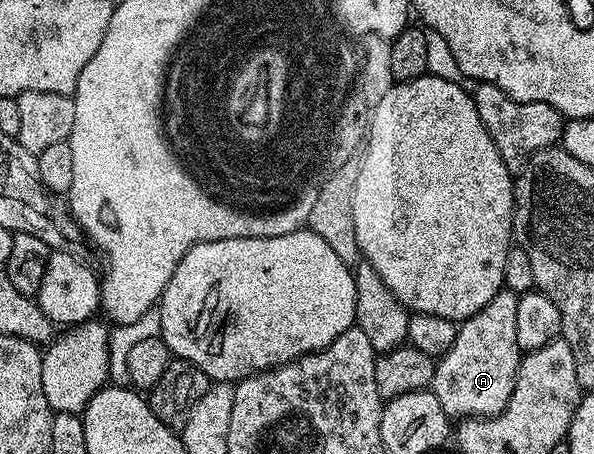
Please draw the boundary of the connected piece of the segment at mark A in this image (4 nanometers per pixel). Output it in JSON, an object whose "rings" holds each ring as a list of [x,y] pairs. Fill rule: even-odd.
{"rings":[[[506,287],[499,290],[477,315],[468,317],[459,325],[457,339],[453,339],[453,347],[449,347],[446,355],[438,358],[435,366],[435,374],[431,380],[429,389],[435,393],[437,402],[447,412],[451,419],[466,419],[469,417],[496,417],[509,403],[509,395],[513,395],[515,376],[519,370],[519,358],[521,350],[517,343],[517,303],[520,294]]]}

